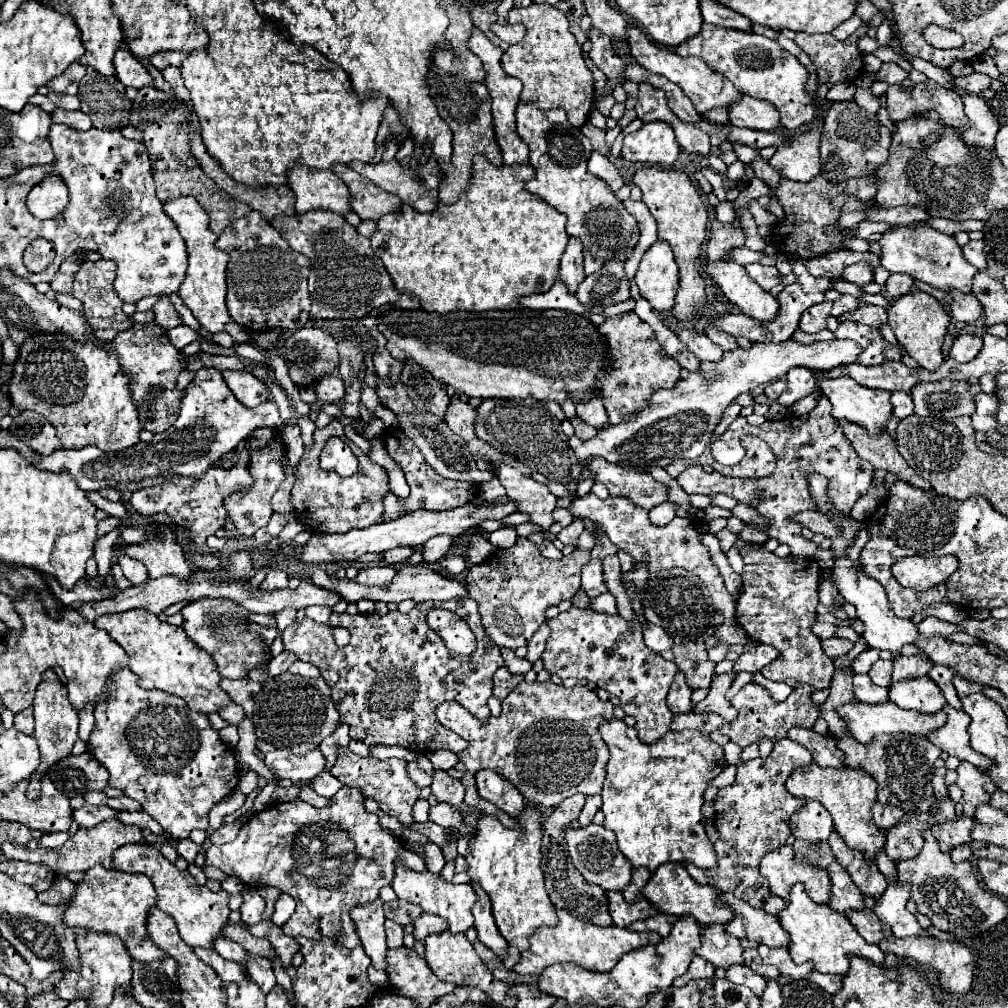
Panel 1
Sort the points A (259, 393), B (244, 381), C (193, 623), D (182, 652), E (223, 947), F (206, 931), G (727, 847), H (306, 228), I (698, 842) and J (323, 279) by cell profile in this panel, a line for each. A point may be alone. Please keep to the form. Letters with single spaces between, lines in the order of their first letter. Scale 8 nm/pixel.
A B
C
D
E
F
G
H J
I

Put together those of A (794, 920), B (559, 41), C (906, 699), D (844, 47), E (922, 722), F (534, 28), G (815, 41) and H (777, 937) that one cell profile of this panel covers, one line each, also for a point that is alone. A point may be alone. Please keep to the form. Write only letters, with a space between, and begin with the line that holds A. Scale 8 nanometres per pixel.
A
B F
C
D G
E
H

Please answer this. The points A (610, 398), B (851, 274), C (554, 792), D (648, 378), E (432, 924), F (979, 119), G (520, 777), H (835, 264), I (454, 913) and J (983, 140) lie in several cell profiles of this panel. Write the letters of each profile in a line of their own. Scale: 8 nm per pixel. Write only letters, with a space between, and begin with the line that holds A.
A D
B
C G
E
F J
H
I

